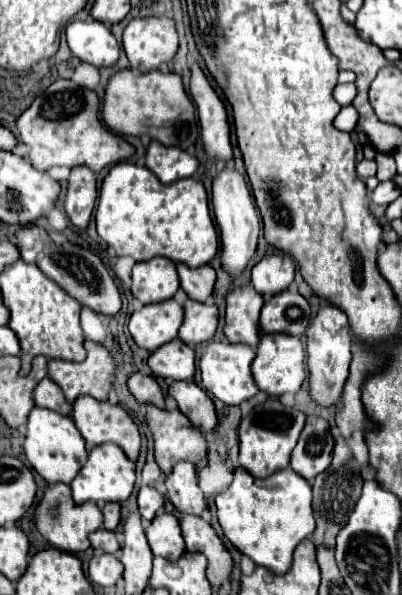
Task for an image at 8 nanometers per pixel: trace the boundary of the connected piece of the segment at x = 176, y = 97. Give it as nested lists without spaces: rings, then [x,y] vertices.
[[[123,69],[109,79],[103,103],[103,119],[105,123],[125,135],[149,135],[151,139],[161,141],[163,145],[175,145],[181,149],[189,149],[197,141],[197,121],[195,107],[189,101],[181,77],[177,73],[161,73],[151,71],[143,75],[135,75],[131,69]]]

